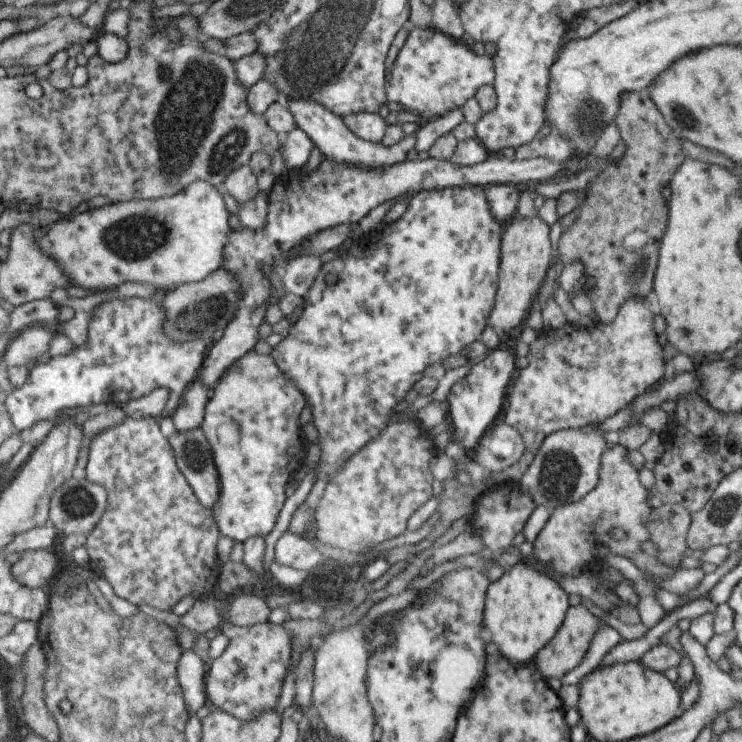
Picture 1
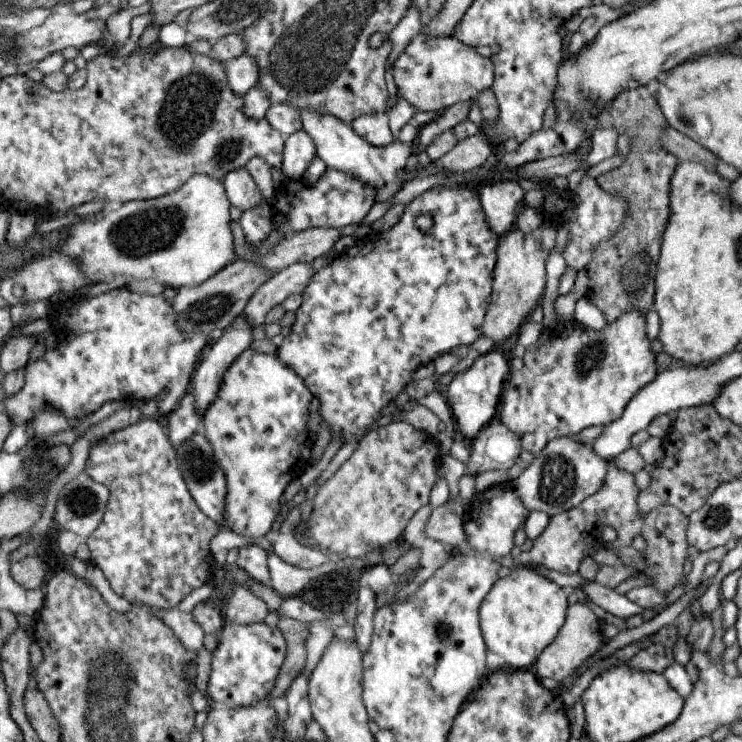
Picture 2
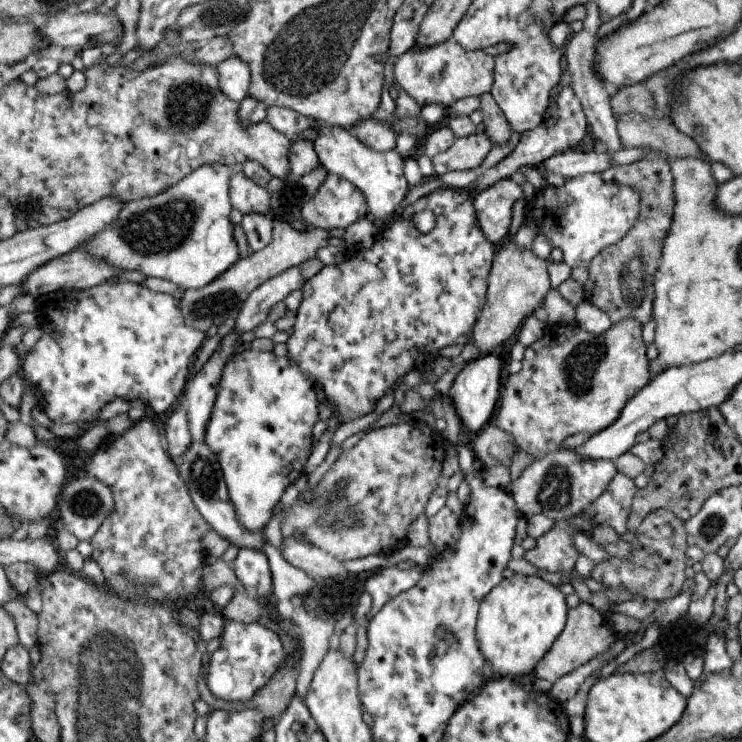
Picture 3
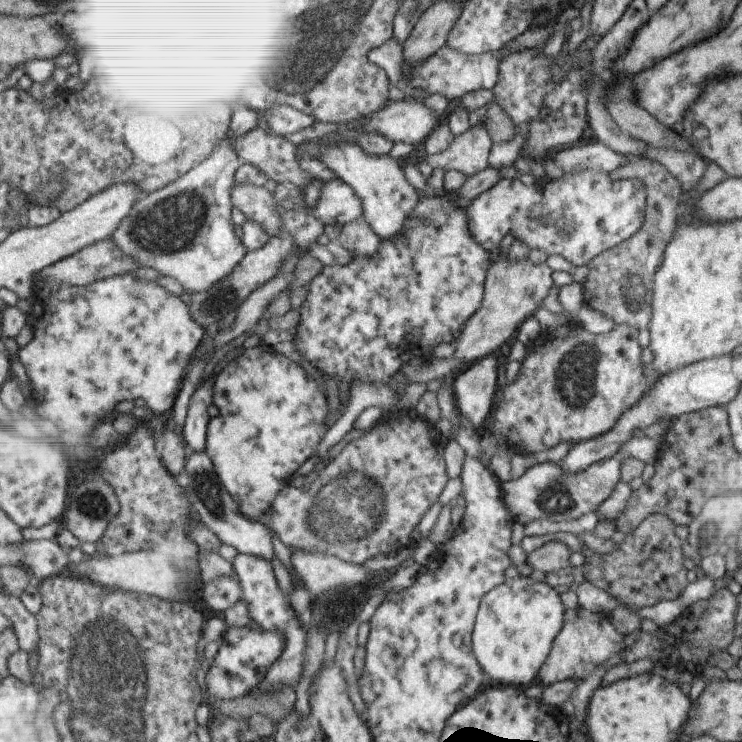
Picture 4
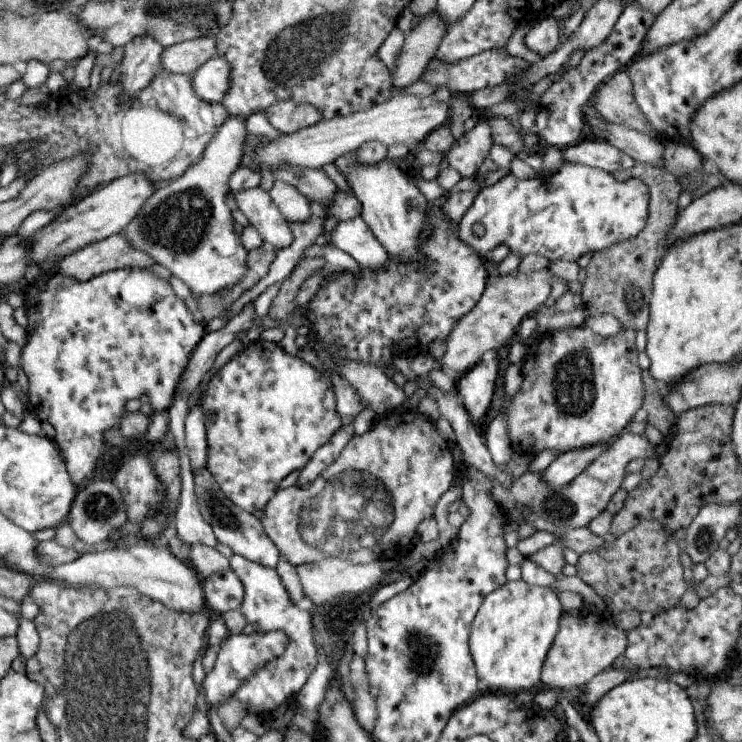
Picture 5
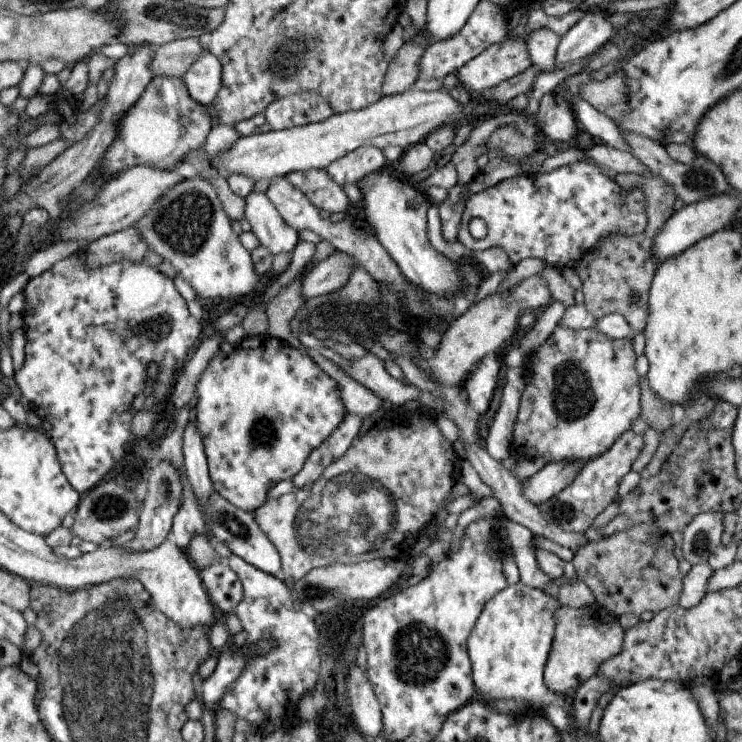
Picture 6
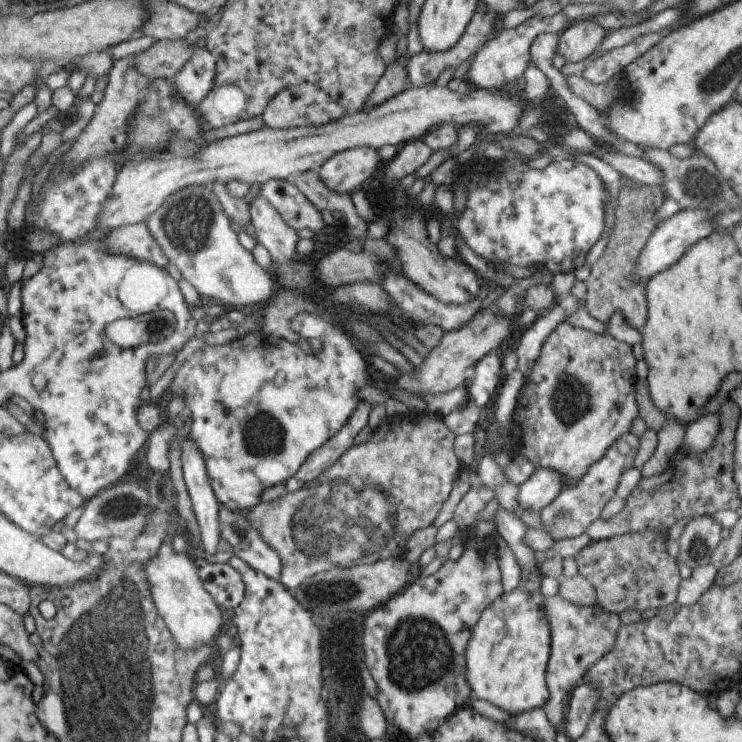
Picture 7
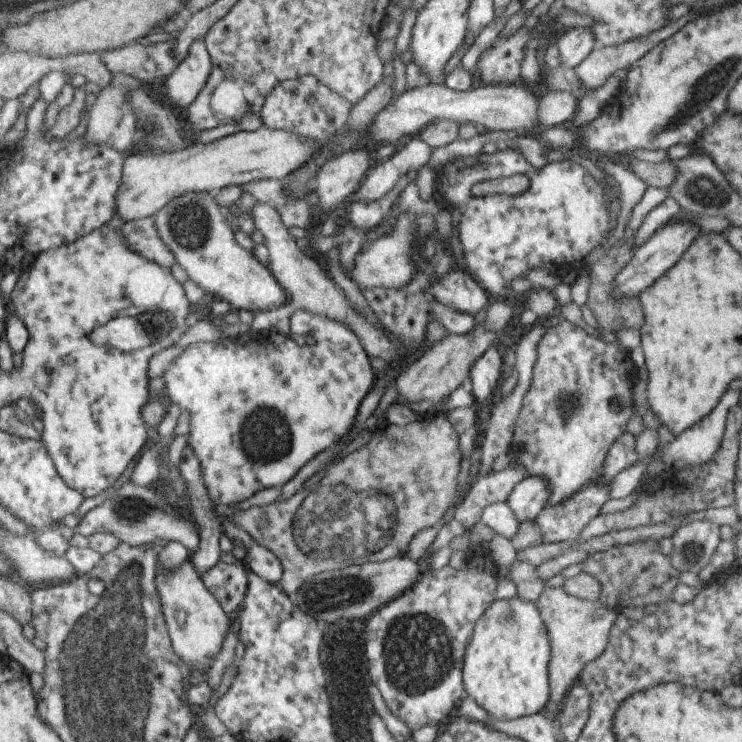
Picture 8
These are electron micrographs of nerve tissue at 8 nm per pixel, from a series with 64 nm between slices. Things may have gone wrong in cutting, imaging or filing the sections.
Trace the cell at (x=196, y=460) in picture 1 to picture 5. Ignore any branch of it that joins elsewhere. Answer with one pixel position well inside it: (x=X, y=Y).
(x=242, y=532)

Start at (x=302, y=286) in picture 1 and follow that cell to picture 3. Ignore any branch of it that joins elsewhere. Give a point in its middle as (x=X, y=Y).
(x=254, y=310)

